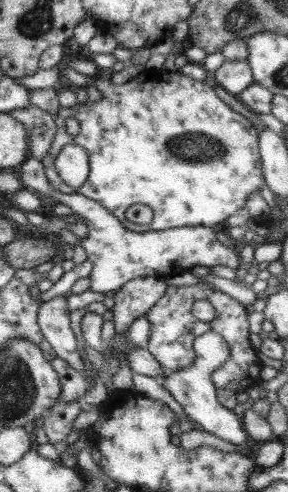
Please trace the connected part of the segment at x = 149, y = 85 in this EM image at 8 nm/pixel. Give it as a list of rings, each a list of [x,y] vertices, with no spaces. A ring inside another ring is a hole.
[[[103,69],[103,72],[97,76],[97,79],[93,81],[99,92],[101,92],[101,99],[99,101],[86,101],[85,103],[76,103],[74,106],[60,107],[58,111],[58,116],[55,118],[55,123],[57,124],[57,135],[52,141],[51,149],[45,154],[43,161],[44,173],[48,178],[48,181],[54,185],[56,191],[62,193],[78,193],[82,196],[92,199],[92,201],[100,203],[104,206],[104,209],[108,213],[116,216],[118,221],[128,229],[136,233],[144,233],[145,231],[156,231],[156,230],[165,230],[172,228],[179,228],[182,226],[206,226],[212,228],[224,220],[228,220],[231,215],[234,215],[236,211],[241,210],[246,206],[246,200],[250,194],[258,194],[260,188],[264,185],[265,180],[263,179],[261,158],[259,153],[258,146],[258,133],[256,127],[252,125],[252,122],[244,117],[244,115],[235,112],[230,106],[228,106],[228,101],[220,99],[216,92],[214,91],[214,84],[211,81],[199,81],[192,79],[180,71],[148,71],[143,72],[137,77],[133,77],[126,84],[116,85],[110,82],[113,73],[110,69]],[[73,116],[78,120],[80,124],[80,133],[76,136],[68,135],[65,129],[66,118]],[[76,143],[78,146],[82,146],[84,150],[88,153],[89,156],[89,176],[87,177],[86,182],[82,184],[78,189],[72,189],[72,187],[66,185],[60,175],[56,171],[55,167],[55,158],[58,156],[58,153],[62,150],[62,147],[65,144]],[[132,204],[144,204],[152,208],[154,212],[154,219],[150,224],[132,224],[126,220],[124,212],[128,206]]]

